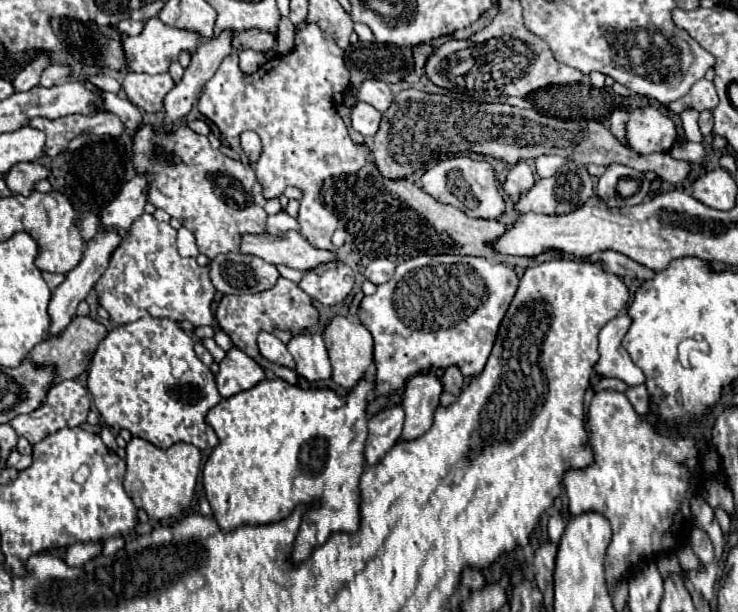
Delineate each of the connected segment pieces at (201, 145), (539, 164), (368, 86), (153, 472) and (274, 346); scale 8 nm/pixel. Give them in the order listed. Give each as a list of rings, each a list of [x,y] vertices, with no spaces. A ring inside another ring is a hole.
[[[186,123],[174,131],[140,125],[132,135],[132,163],[136,173],[150,177],[148,201],[192,231],[200,253],[210,259],[220,253],[238,253],[244,235],[266,231],[266,199],[252,167],[212,149],[208,137],[194,133]]]
[[[541,155],[536,159],[536,171],[540,177],[552,177],[568,159],[557,155]]]
[[[364,81],[358,89],[358,101],[364,101],[364,103],[370,103],[372,107],[376,107],[378,111],[386,111],[390,107],[394,99],[394,93],[390,91],[388,83],[384,81]]]
[[[132,437],[126,445],[126,475],[124,489],[136,507],[142,507],[152,519],[166,519],[172,511],[188,507],[196,479],[200,473],[202,455],[190,443],[174,443],[168,449],[160,449],[140,437]]]
[[[262,331],[258,335],[258,347],[260,347],[260,353],[262,353],[262,357],[266,361],[276,363],[276,365],[282,365],[282,367],[288,367],[288,369],[294,369],[292,355],[288,353],[286,345],[274,333]]]

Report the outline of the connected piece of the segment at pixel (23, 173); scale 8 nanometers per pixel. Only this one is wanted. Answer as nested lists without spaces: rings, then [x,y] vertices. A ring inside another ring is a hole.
[[[18,163],[14,165],[8,175],[6,175],[6,183],[10,187],[12,193],[20,193],[20,195],[30,195],[34,185],[40,179],[46,179],[50,175],[50,167],[40,165],[40,163]]]

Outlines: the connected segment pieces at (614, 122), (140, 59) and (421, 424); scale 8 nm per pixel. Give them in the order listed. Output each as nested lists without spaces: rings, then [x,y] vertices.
[[[614,111],[610,115],[610,131],[618,137],[618,141],[622,145],[626,145],[626,137],[624,137],[624,123],[628,121],[628,113],[622,113],[622,111]]]
[[[158,17],[148,19],[144,23],[144,29],[142,29],[140,35],[122,39],[122,49],[124,49],[124,57],[126,57],[126,71],[128,73],[130,71],[134,71],[134,73],[148,73],[148,75],[166,73],[170,63],[178,59],[180,51],[194,53],[198,43],[202,43],[202,39],[196,33],[192,33],[192,31],[182,31],[182,29],[168,27]]]
[[[420,373],[406,383],[402,397],[406,421],[400,441],[412,441],[414,437],[422,437],[422,433],[430,429],[434,409],[440,403],[440,393],[442,393],[442,385],[430,373]]]

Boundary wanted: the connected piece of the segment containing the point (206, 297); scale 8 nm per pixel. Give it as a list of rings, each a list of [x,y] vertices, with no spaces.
[[[148,213],[130,225],[130,233],[122,233],[122,245],[114,249],[114,257],[110,257],[110,265],[94,289],[98,293],[98,305],[110,313],[116,325],[136,321],[140,311],[170,321],[190,321],[194,327],[212,325],[214,321],[210,303],[216,289],[210,281],[208,267],[200,267],[196,259],[180,257],[176,249],[176,229],[156,221],[154,215]]]

